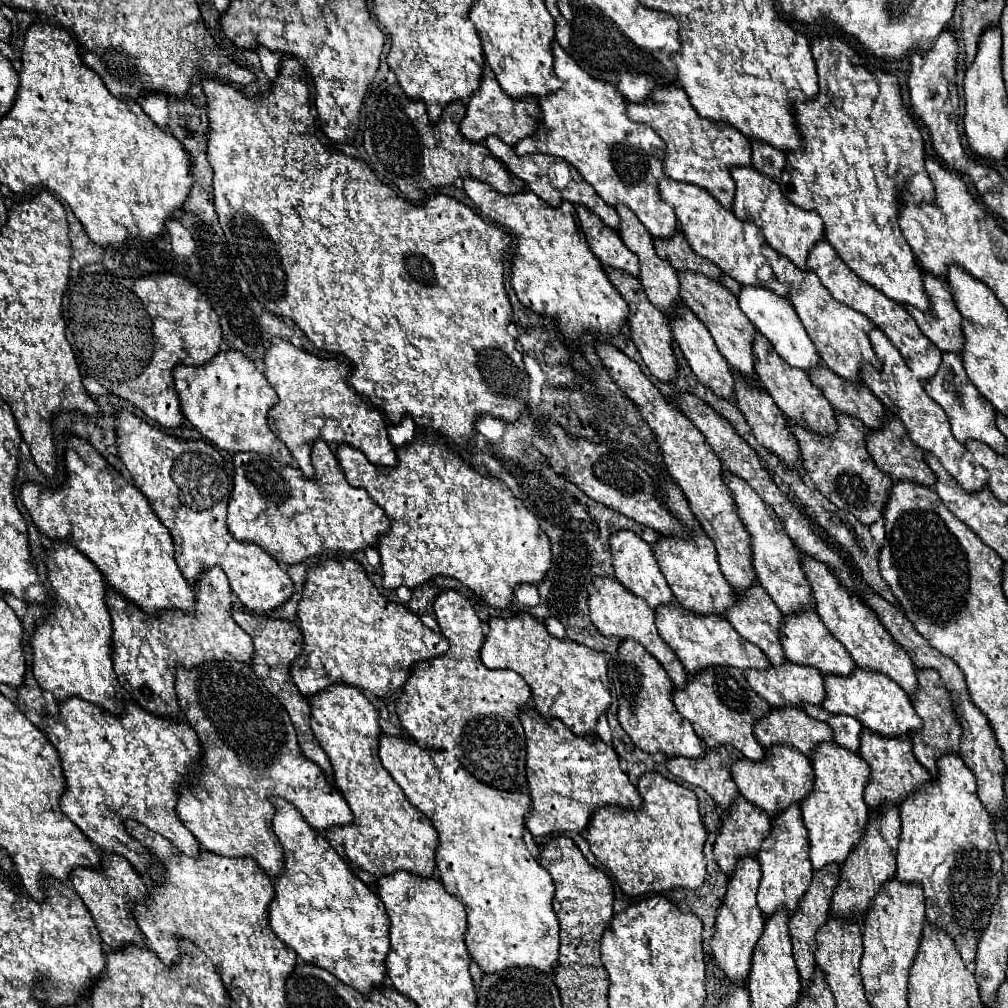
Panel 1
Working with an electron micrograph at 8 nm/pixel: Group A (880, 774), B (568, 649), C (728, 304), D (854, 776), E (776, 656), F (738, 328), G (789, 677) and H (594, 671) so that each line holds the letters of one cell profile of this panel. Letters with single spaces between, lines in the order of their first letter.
A
B H
C F
D
E
G

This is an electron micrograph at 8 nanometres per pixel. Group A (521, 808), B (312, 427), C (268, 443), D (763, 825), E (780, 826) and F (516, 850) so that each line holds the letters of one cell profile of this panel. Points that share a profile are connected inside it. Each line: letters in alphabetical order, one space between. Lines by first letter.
A F
B
C
D
E

